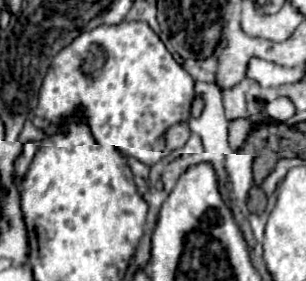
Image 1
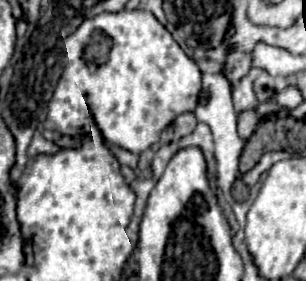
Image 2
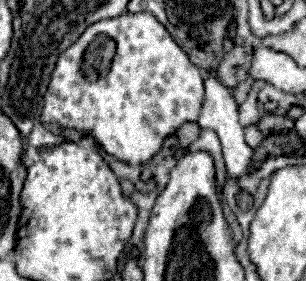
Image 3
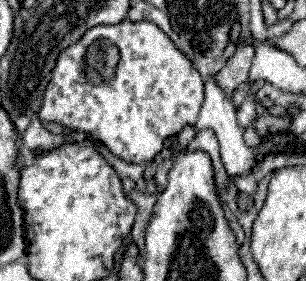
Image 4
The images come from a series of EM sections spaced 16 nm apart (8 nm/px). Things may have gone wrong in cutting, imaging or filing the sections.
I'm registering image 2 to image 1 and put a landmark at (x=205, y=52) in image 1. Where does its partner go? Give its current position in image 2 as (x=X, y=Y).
(x=213, y=44)

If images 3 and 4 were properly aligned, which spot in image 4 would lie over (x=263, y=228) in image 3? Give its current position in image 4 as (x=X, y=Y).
(x=264, y=228)

